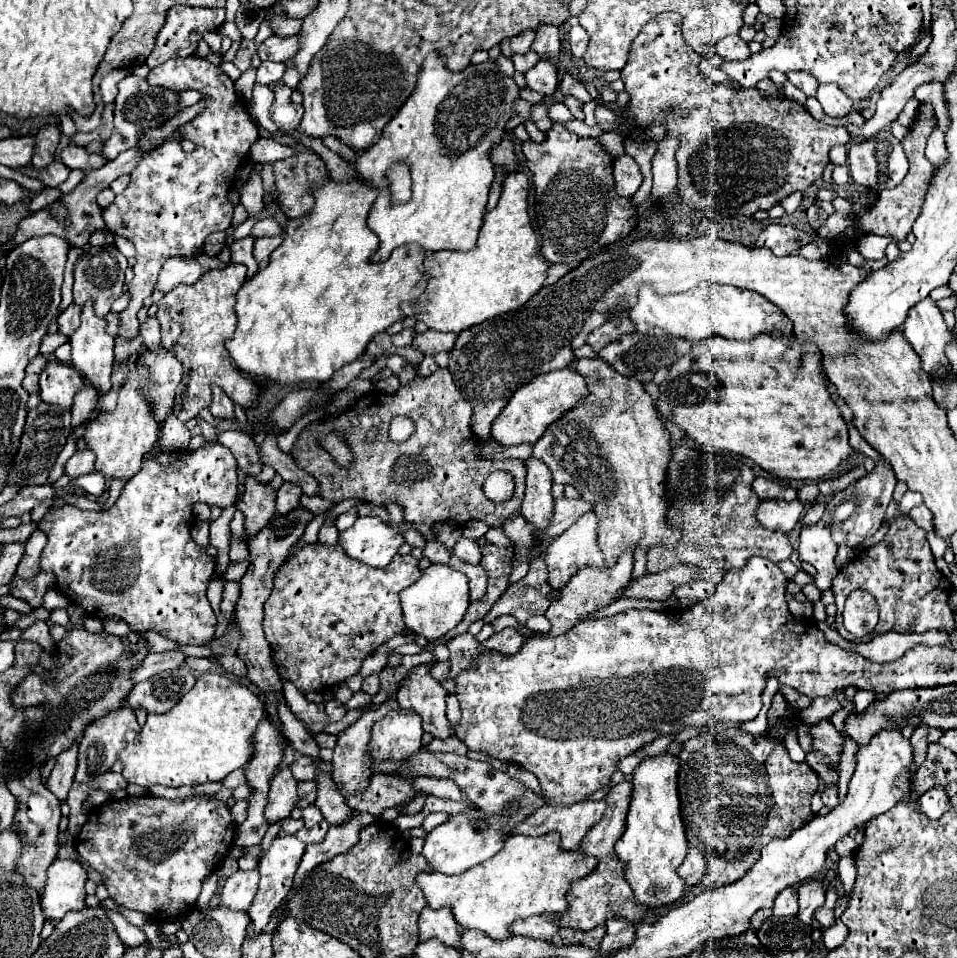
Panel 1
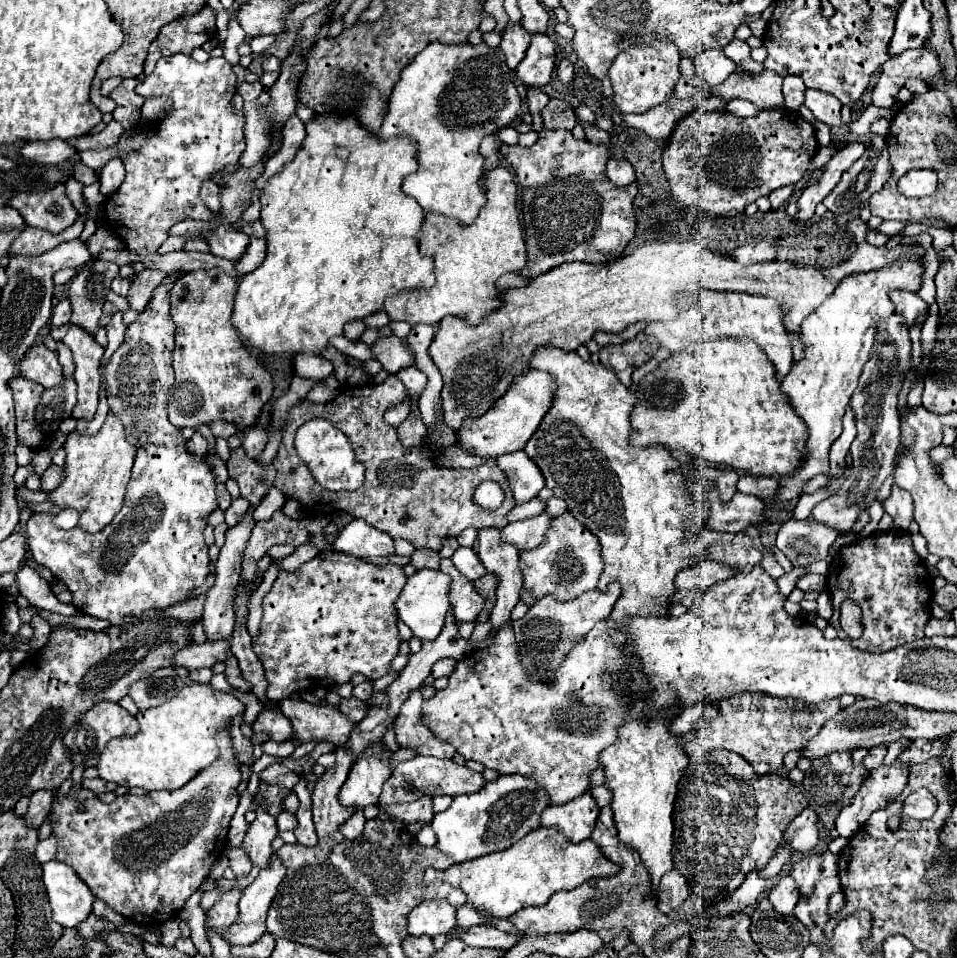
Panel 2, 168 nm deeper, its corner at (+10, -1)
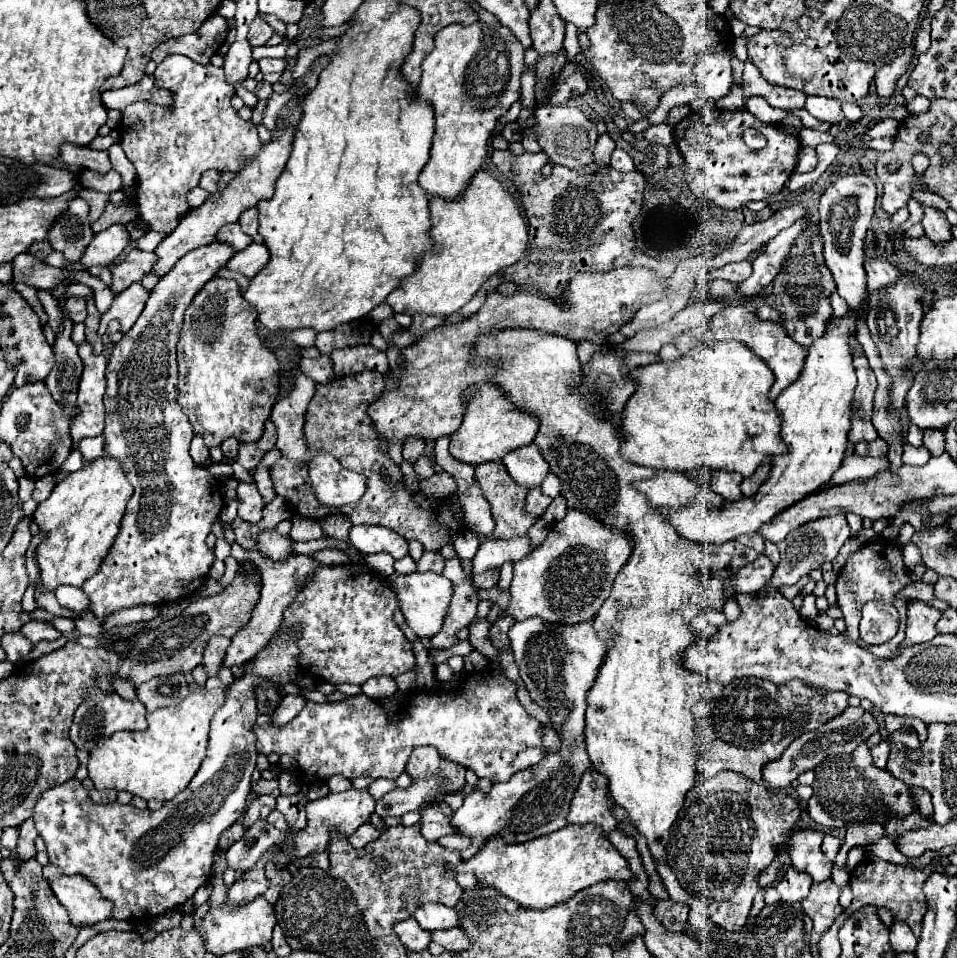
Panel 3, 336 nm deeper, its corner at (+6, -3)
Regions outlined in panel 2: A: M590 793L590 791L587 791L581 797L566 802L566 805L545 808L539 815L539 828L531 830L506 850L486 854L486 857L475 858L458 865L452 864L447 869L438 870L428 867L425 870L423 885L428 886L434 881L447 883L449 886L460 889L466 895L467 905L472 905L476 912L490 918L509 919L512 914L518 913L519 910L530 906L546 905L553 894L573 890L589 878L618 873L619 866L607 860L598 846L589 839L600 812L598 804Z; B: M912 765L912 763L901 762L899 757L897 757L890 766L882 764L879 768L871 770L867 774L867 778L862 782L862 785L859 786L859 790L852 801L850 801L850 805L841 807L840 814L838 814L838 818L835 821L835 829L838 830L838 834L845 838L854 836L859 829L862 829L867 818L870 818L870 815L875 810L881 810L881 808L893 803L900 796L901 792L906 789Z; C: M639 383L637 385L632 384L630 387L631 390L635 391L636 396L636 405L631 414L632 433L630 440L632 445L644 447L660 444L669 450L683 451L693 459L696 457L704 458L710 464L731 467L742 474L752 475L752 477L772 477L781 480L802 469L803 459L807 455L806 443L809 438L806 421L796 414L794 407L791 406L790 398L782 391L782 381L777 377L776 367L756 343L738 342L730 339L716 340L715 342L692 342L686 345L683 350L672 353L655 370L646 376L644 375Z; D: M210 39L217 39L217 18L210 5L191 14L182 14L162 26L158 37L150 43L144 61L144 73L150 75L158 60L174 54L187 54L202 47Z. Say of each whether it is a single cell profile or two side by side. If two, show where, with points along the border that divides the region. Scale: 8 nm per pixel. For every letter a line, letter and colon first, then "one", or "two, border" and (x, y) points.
A: two, border (539, 827), (554, 827), (568, 840), (573, 842), (588, 839)
B: one
C: one
D: one

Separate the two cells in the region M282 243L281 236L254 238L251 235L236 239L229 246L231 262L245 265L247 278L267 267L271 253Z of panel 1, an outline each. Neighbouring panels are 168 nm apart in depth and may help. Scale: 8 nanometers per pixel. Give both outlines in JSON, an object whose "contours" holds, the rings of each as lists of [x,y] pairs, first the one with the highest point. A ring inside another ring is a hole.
{"contours":[[[[251,235],[236,239],[229,246],[231,251],[231,262],[245,265],[247,278],[251,278],[259,271],[258,263],[254,257],[255,238]]],[[[281,236],[255,238],[254,257],[258,263],[259,270],[267,267],[271,253],[282,243]]]]}

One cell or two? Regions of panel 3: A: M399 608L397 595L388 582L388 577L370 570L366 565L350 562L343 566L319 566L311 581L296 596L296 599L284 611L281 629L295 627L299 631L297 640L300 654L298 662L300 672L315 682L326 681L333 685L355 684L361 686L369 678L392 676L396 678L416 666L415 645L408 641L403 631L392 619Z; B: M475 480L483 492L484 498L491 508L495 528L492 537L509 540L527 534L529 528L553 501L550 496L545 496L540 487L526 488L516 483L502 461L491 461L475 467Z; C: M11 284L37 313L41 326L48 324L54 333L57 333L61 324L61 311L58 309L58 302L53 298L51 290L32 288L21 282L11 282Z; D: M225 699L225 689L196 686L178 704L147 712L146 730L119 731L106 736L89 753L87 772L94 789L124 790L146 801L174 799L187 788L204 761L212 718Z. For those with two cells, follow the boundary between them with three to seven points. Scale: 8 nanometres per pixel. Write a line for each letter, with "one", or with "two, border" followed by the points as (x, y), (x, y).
A: one
B: two, border (529, 489), (525, 498), (524, 508), (528, 512), (539, 516)
C: two, border (37, 289), (35, 293), (45, 311), (47, 323)
D: one

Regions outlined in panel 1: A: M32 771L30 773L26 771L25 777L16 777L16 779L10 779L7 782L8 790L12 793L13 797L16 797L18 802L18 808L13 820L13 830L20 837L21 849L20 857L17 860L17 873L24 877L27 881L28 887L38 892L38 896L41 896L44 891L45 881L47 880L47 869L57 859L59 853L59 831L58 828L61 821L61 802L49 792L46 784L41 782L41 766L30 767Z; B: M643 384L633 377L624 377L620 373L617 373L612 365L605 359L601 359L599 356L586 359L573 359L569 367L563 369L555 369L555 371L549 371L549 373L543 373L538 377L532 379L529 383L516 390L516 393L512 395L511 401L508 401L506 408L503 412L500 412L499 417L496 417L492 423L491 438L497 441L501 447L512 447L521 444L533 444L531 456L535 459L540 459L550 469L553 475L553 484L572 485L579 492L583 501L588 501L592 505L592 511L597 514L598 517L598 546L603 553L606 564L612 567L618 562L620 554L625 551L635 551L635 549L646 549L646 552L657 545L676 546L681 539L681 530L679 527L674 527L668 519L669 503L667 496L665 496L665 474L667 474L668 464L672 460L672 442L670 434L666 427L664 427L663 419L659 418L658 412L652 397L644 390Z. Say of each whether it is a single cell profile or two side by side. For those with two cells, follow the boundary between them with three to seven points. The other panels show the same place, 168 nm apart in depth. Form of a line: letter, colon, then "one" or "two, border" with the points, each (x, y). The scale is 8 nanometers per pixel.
A: one
B: two, border (568, 367), (581, 375), (585, 382), (587, 393), (557, 418), (533, 444)

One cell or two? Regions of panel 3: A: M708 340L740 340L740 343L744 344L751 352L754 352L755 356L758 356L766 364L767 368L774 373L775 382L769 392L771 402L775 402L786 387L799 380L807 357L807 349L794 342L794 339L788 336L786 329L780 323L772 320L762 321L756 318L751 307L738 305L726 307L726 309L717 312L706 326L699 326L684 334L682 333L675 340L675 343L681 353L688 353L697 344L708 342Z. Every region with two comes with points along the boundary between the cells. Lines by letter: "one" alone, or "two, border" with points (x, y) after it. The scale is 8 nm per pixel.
A: one

